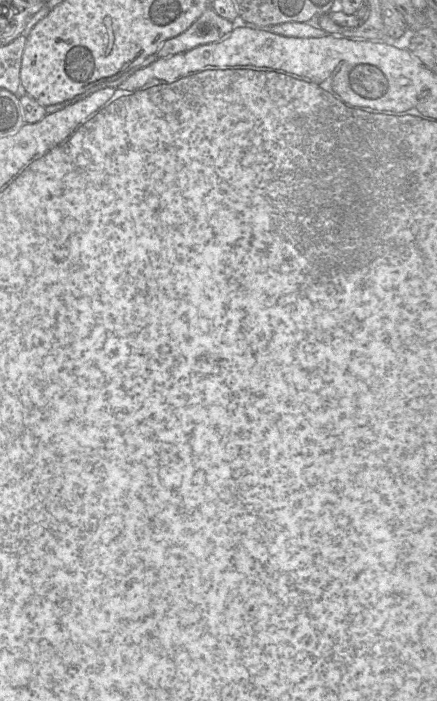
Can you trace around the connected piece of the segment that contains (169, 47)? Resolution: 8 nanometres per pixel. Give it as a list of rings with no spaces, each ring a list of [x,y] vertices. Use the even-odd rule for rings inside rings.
[[[210,6],[186,31],[166,40],[156,54],[159,58],[169,57],[200,45],[218,42],[228,36],[234,26]]]

